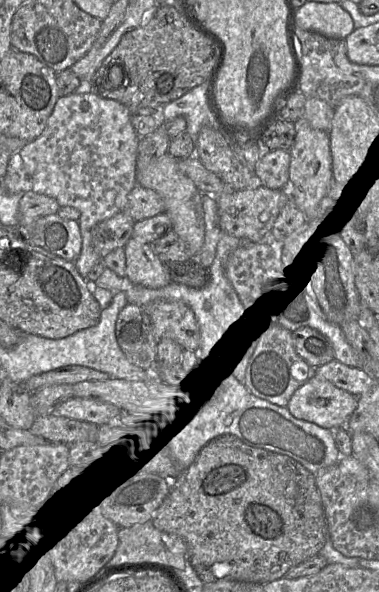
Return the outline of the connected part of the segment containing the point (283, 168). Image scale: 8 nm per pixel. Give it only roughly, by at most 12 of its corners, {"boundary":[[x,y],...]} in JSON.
{"boundary":[[265,150],[254,167],[260,184],[289,183],[288,150]]}

